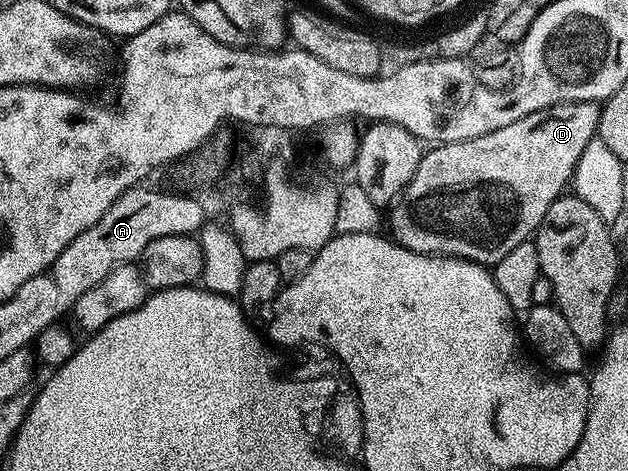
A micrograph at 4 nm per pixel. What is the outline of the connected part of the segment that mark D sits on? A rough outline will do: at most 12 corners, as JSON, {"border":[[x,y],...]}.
{"border":[[567,100],[438,144],[391,239],[494,266],[530,239],[597,135]]}

